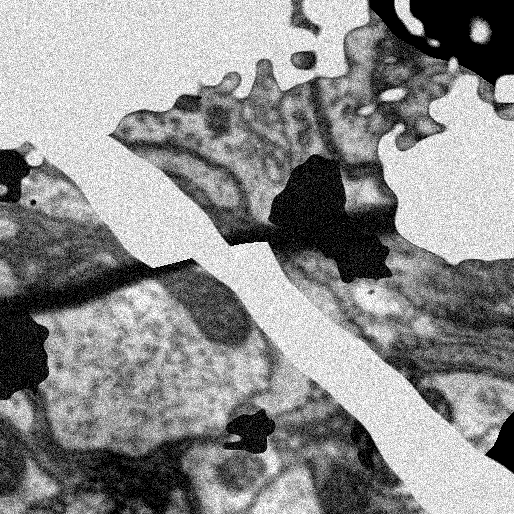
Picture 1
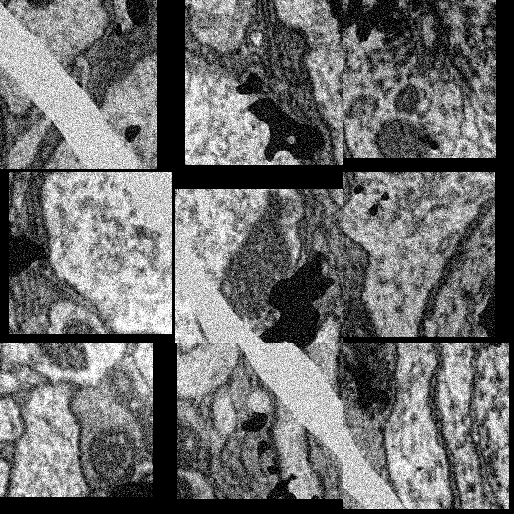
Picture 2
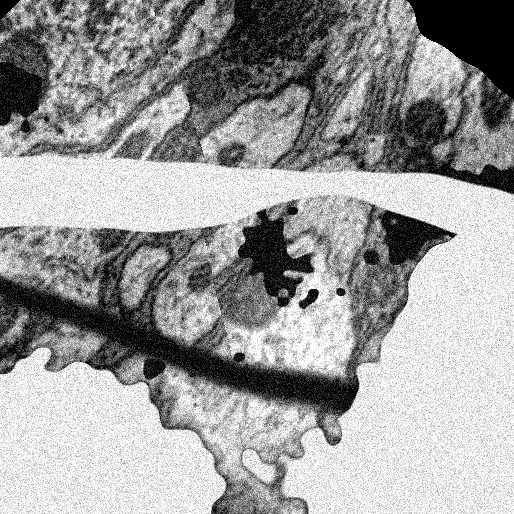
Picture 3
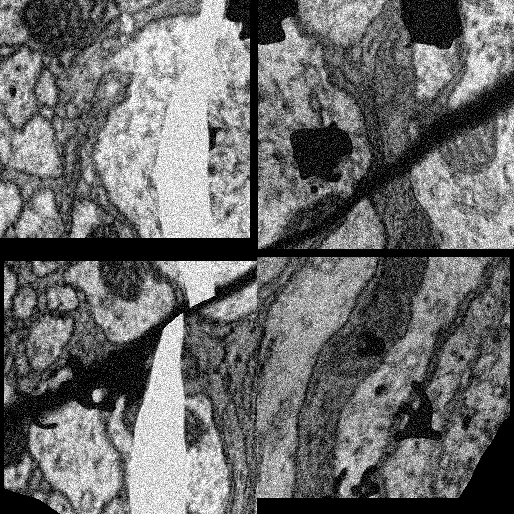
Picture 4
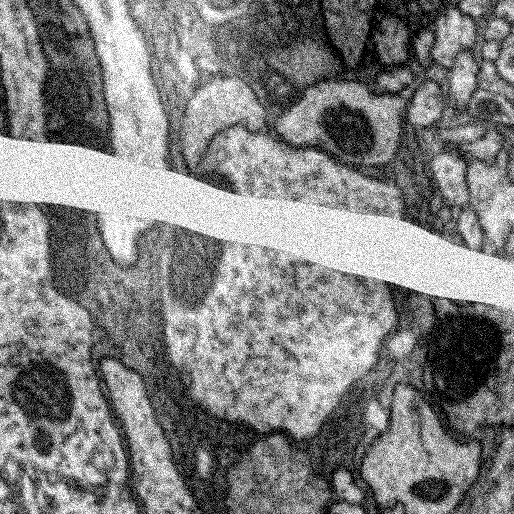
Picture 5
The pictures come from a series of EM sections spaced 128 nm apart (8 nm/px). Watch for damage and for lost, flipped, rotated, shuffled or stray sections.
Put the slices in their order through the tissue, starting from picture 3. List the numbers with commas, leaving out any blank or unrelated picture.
3, 4, 5, 2, 1

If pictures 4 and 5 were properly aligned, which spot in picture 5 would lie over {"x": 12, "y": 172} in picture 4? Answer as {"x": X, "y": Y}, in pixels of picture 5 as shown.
{"x": 467, "y": 141}

